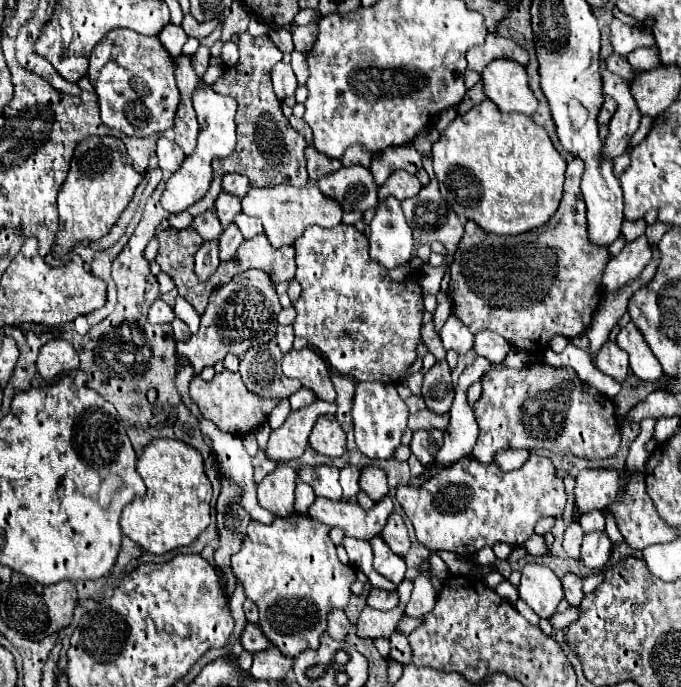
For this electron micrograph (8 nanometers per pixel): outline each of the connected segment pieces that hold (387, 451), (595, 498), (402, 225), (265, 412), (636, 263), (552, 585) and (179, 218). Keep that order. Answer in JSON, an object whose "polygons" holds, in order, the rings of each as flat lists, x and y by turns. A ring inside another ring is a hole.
{"polygons":[[[356,383,352,419,358,451,368,459,384,459,386,455,392,455,394,449,400,445,400,437,406,431,408,405,400,399,394,383]],[[590,469,582,471,576,477,576,509,578,513,588,513,588,511,604,511,610,503,616,501,618,495,618,481,620,475,614,469]],[[394,197,380,201,370,223,370,257,386,269,394,269,410,261,412,247,412,229,404,219,400,201]],[[228,369,214,375,212,381,204,381,196,375,190,381,190,397,198,405,204,419,210,419,222,431,234,433,238,437,262,427,268,421,268,415,272,413,272,409,280,403,280,399,264,399,264,397,250,393,246,389,246,385,242,383,240,373,234,373,234,371,228,371]],[[646,235,624,245,624,249,612,257,606,265,602,285,606,291,616,291,628,281,636,279,652,259,652,245]],[[526,565,522,569,522,579,518,585,520,597,540,615,552,617,558,603,564,599,564,589,560,579,544,565]],[[182,211,182,213,172,215,168,221,170,221,170,225,172,225,172,227,176,227,176,229,184,229,184,227,190,227,192,217,190,217,190,213,188,213,188,211]]]}

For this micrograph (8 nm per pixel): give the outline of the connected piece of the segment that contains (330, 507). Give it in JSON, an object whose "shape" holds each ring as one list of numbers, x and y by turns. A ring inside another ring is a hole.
{"shape":[[388,495,378,501,370,511,364,511,358,503,332,501,324,497,318,497,316,505,308,509,312,519,318,519,328,527,340,527,346,537,354,539,368,539,380,533,392,511,394,503]]}

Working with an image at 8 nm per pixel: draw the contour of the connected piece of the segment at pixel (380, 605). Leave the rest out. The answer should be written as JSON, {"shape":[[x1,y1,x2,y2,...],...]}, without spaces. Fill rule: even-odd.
{"shape":[[374,587,374,589,370,589,366,603,378,611,390,611,390,609,398,607,398,591,384,591,384,589]]}

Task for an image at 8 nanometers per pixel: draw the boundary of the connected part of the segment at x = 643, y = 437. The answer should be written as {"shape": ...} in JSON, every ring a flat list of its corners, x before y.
{"shape":[[644,419,642,423,640,423,640,427,642,427,642,431,640,431,640,435,636,437,636,441,632,443,632,447,630,447,630,453,628,453,628,459,626,459,625,470,628,476,633,474,635,470,644,471,646,467,646,461,648,461,648,451,644,449,646,447,646,443,650,441,650,431,654,429,654,419]]}

